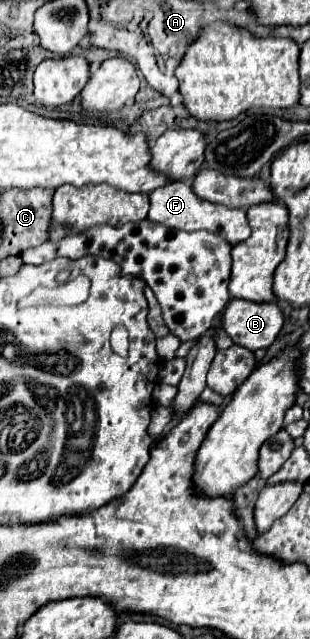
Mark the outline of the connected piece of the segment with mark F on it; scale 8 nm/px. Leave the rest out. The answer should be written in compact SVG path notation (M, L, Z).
M173 181L173 183L167 183L167 185L151 191L149 201L151 201L151 207L149 207L147 219L153 221L153 223L183 229L183 231L205 229L205 231L211 231L211 233L217 233L217 235L225 237L231 245L237 245L251 235L251 229L249 229L249 223L247 223L247 217L245 217L243 209L229 209L225 205L203 201L193 193L191 185L185 183L185 181Z

